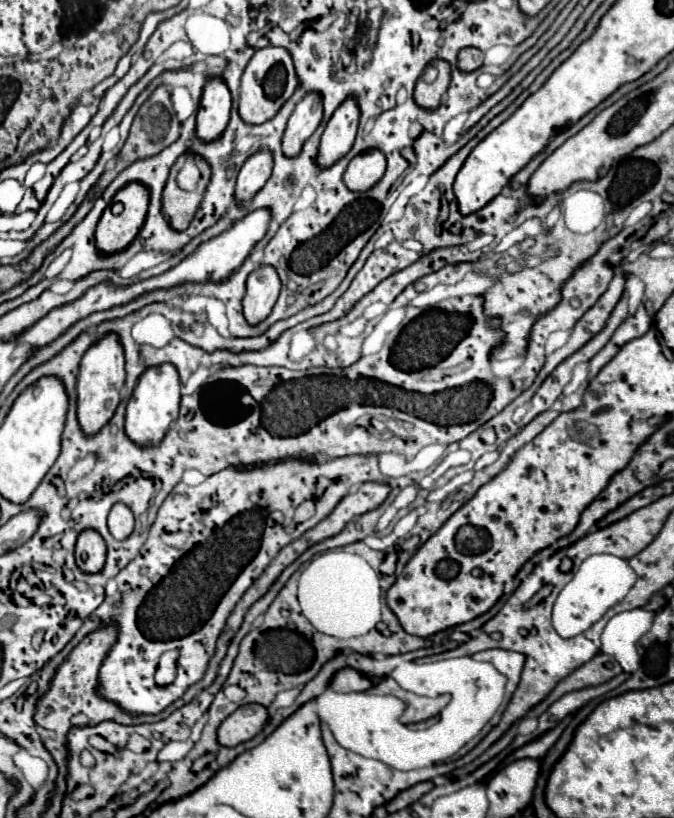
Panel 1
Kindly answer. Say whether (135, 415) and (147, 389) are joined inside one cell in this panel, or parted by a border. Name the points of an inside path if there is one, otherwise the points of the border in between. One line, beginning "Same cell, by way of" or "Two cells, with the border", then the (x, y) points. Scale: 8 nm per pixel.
Same cell, by way of (136, 406)

